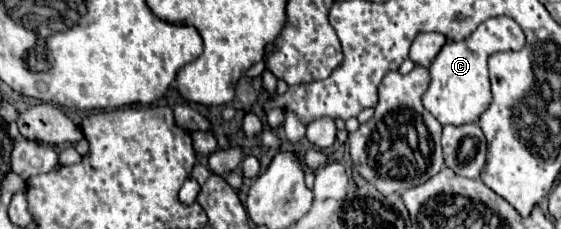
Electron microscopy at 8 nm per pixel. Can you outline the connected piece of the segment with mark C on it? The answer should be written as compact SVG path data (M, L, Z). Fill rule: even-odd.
M506 16L488 18L468 38L460 42L446 42L430 66L432 82L422 96L424 108L442 124L476 122L492 100L488 80L488 58L500 50L520 50L524 46L522 28Z

